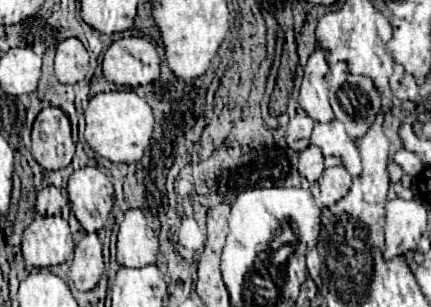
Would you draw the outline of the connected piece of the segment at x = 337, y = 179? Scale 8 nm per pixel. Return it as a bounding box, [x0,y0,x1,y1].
[318,166,350,206]

